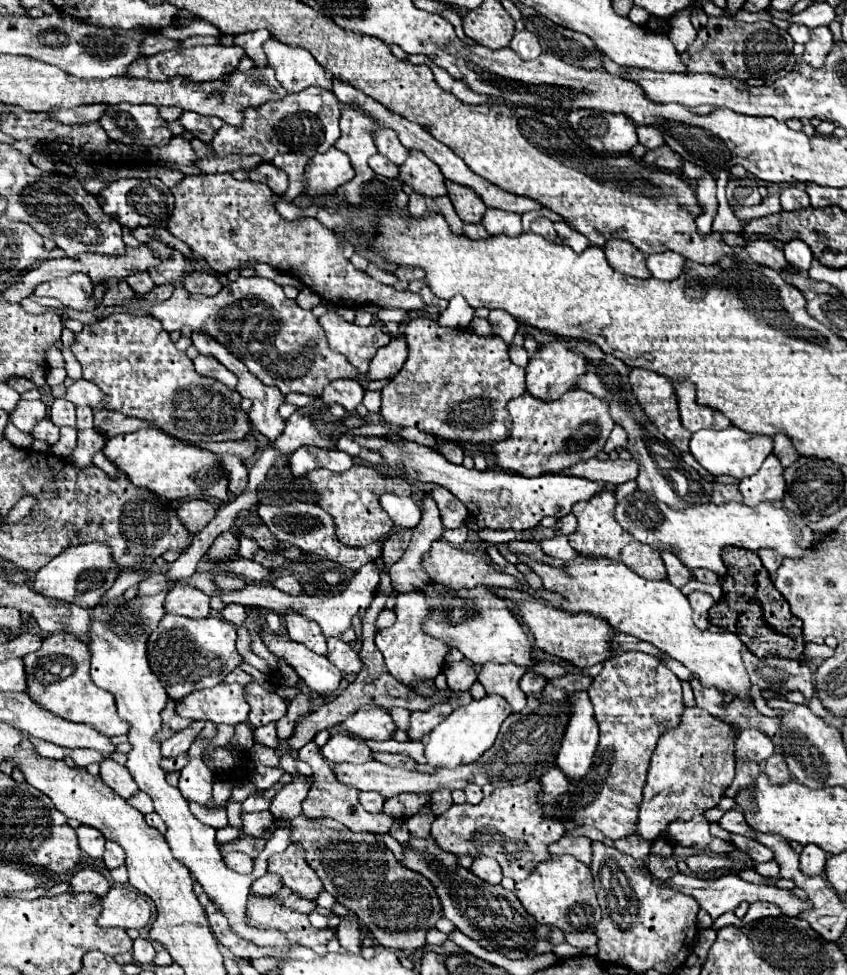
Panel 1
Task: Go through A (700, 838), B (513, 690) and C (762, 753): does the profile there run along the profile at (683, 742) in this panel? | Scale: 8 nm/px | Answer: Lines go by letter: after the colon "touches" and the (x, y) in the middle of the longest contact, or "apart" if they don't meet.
A: touches (682, 820)
B: apart
C: touches (733, 747)

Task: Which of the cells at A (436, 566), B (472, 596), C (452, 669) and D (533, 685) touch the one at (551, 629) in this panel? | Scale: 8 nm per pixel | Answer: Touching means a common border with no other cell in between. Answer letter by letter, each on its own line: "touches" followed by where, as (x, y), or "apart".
A: touches (548, 603)
B: touches (526, 629)
C: apart
D: apart

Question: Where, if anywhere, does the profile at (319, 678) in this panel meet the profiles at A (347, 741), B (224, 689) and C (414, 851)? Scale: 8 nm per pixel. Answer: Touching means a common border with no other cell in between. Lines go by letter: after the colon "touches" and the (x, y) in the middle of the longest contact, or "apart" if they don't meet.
A: apart
B: apart
C: apart

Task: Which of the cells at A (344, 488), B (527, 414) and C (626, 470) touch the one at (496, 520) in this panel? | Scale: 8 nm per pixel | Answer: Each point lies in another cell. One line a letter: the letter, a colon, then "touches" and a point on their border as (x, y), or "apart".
A: touches (405, 477)
B: touches (528, 476)
C: touches (590, 478)

